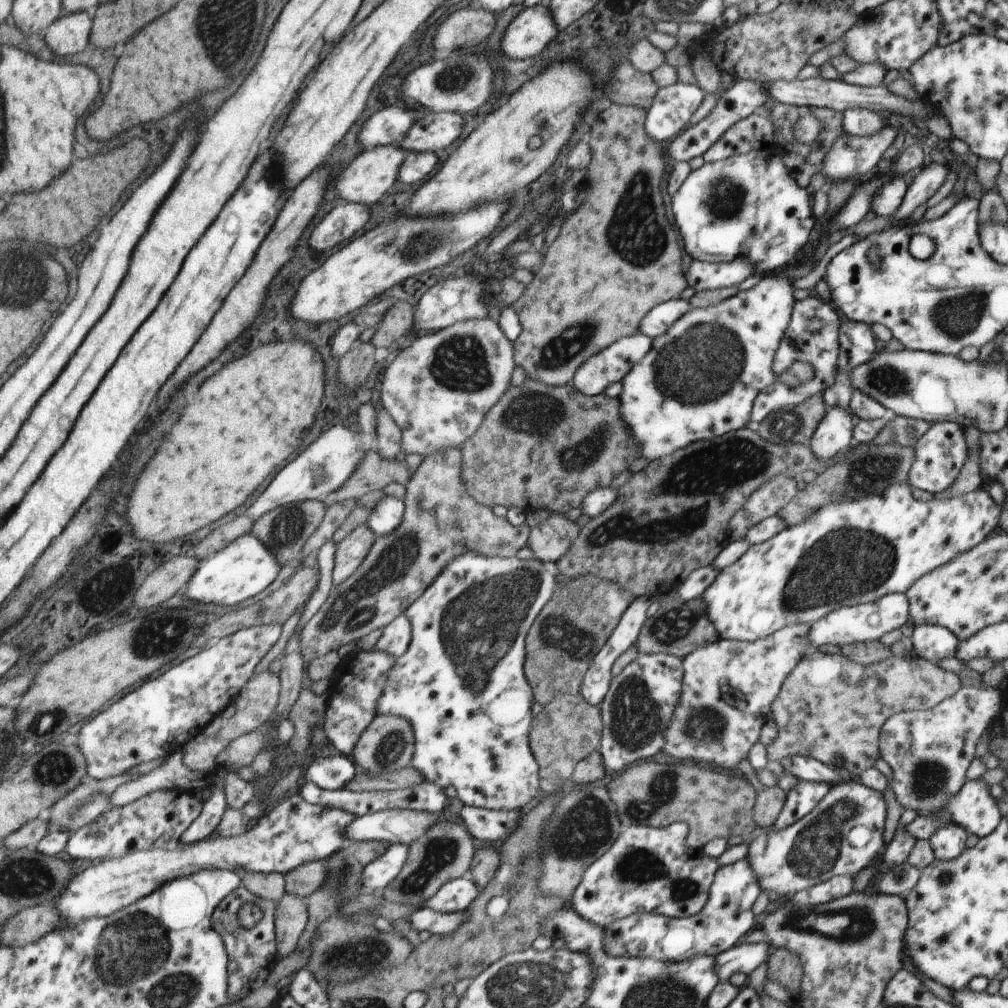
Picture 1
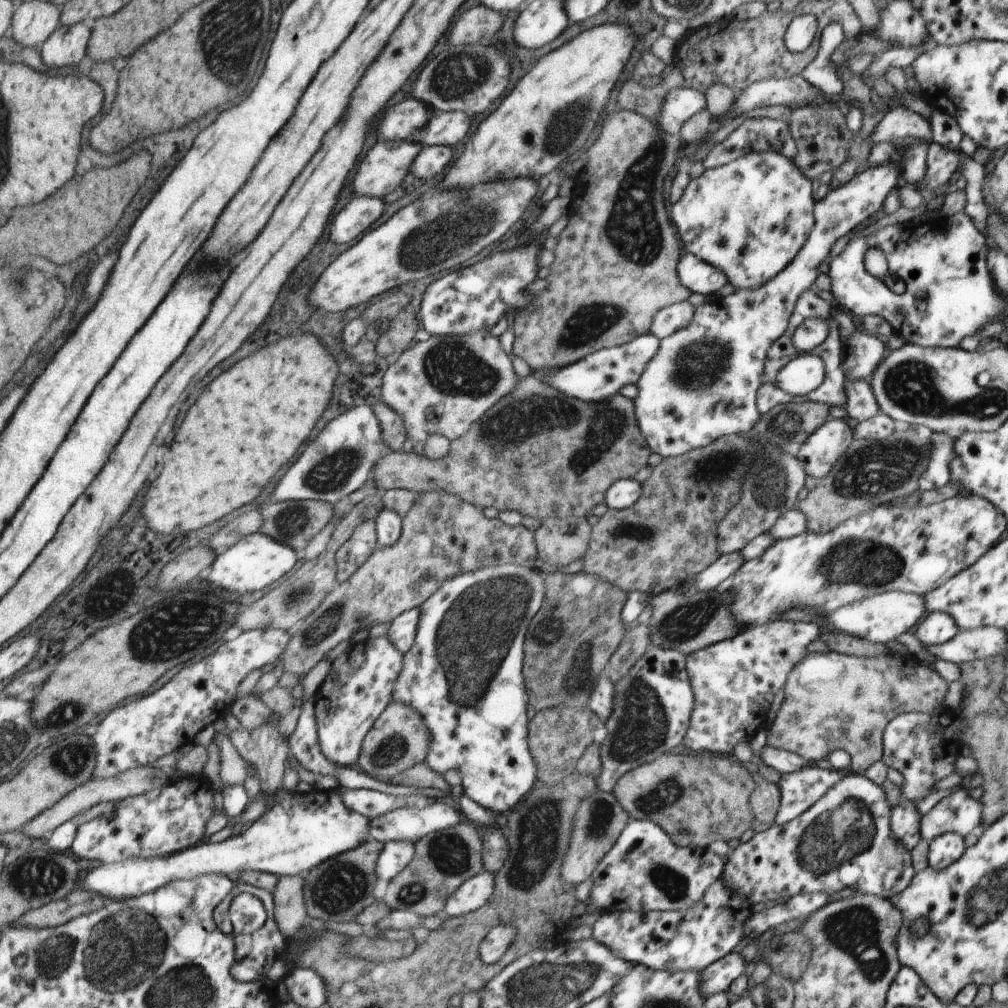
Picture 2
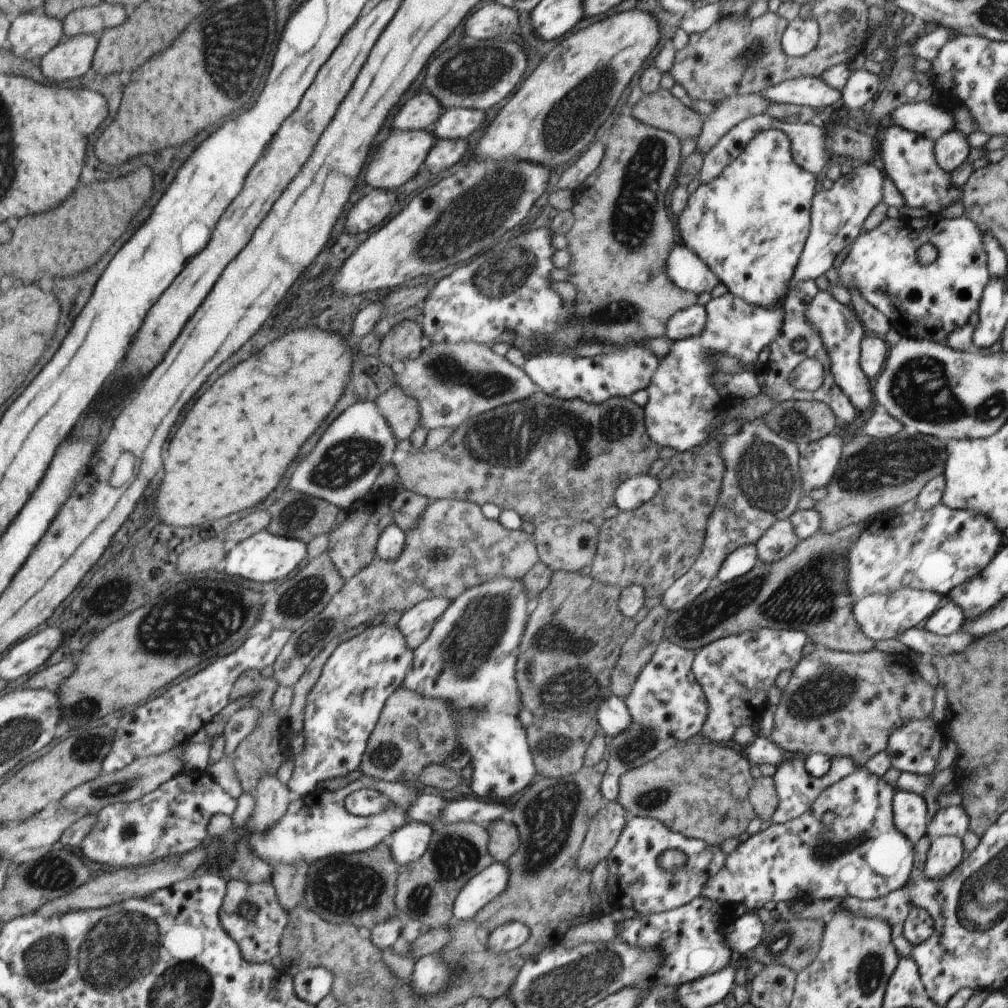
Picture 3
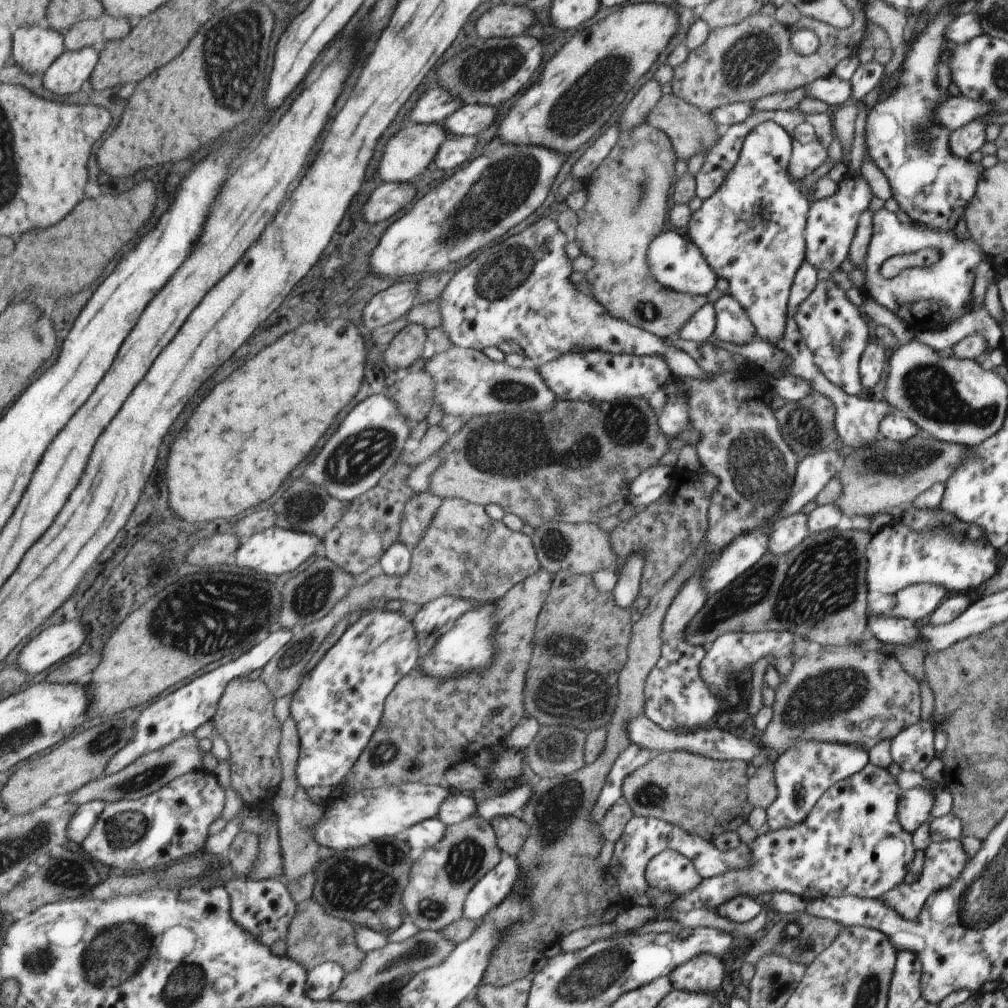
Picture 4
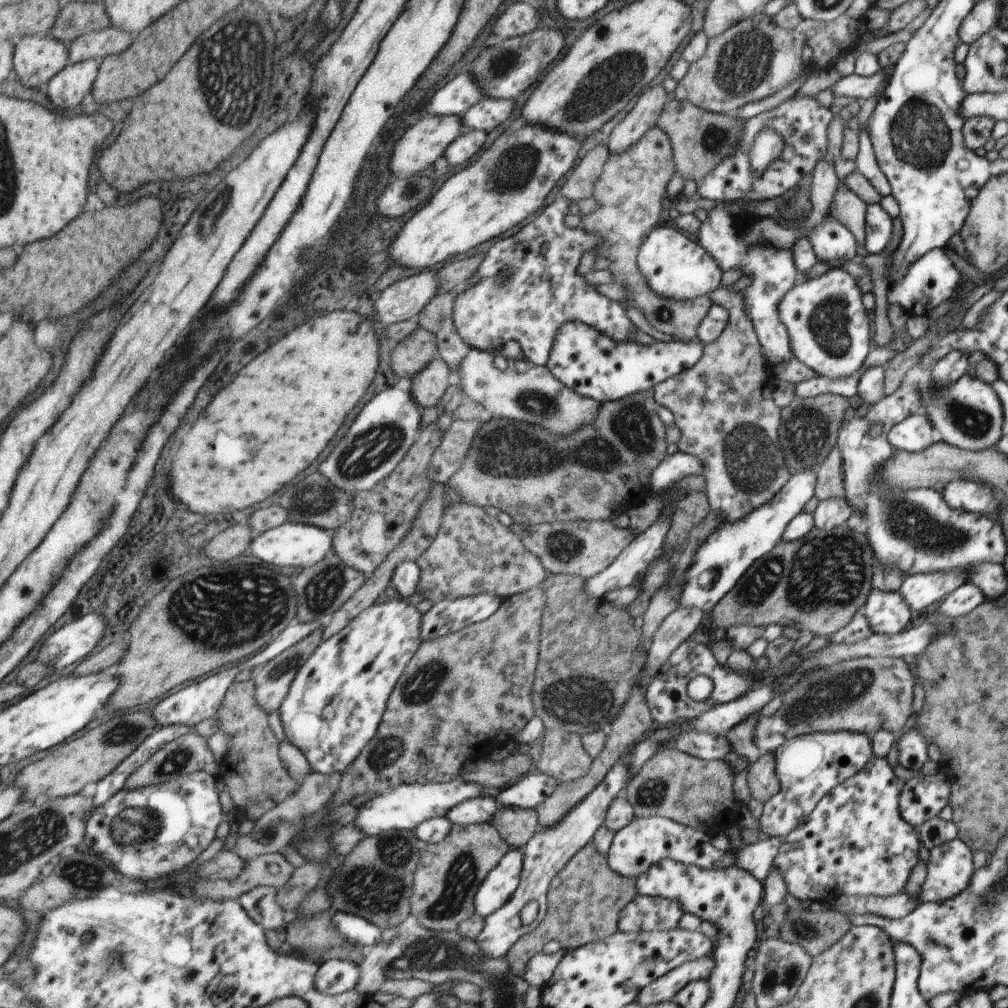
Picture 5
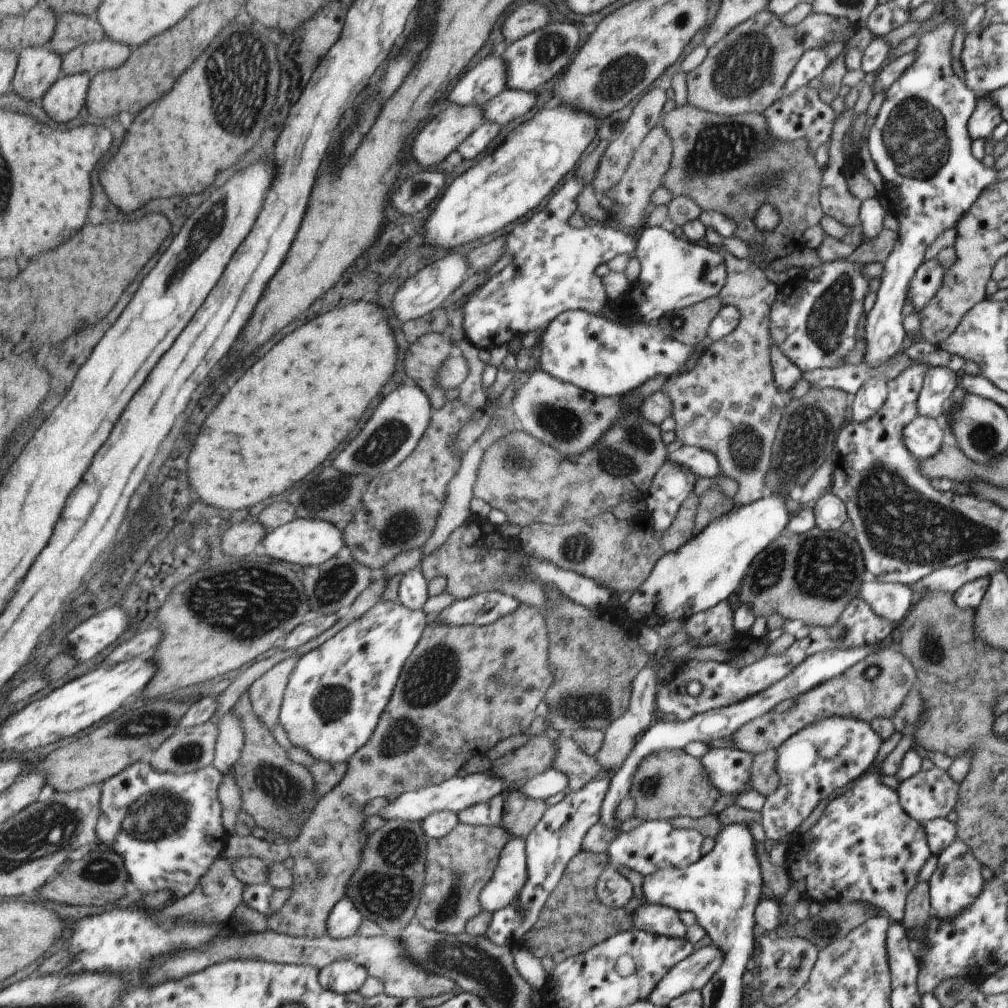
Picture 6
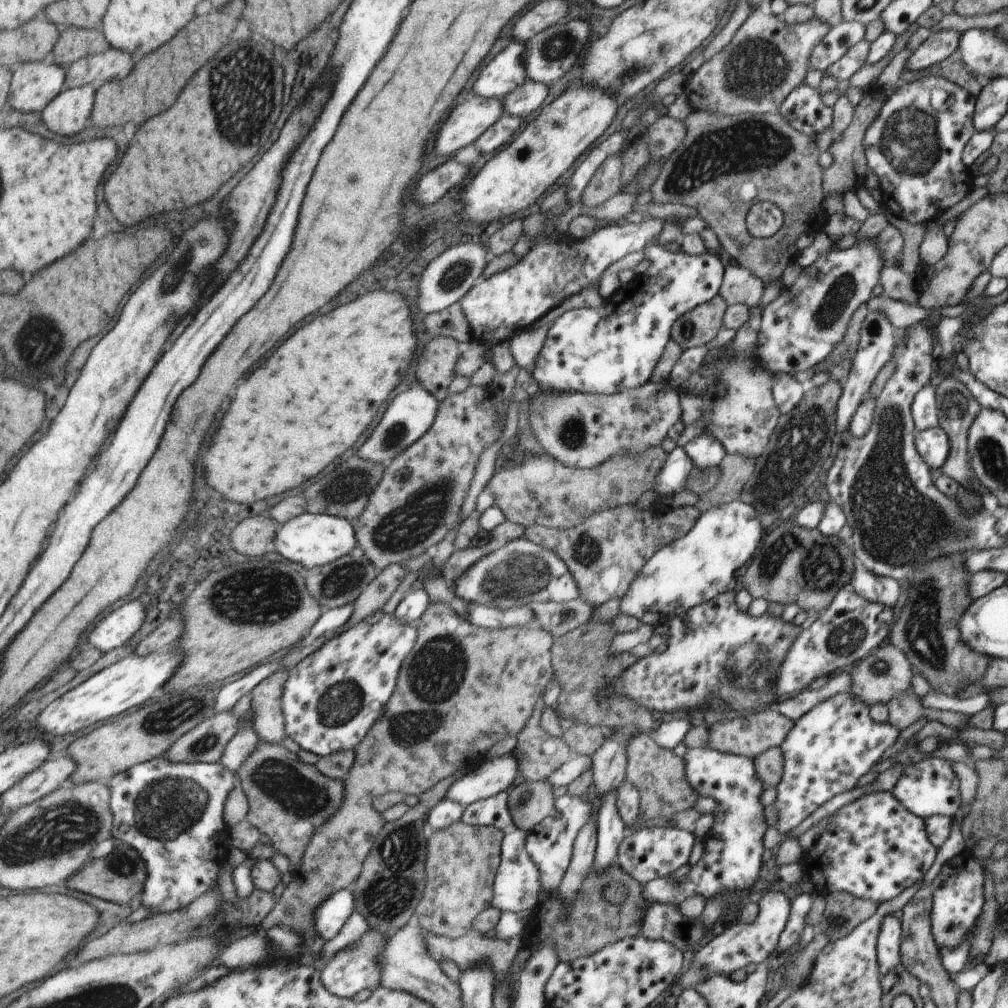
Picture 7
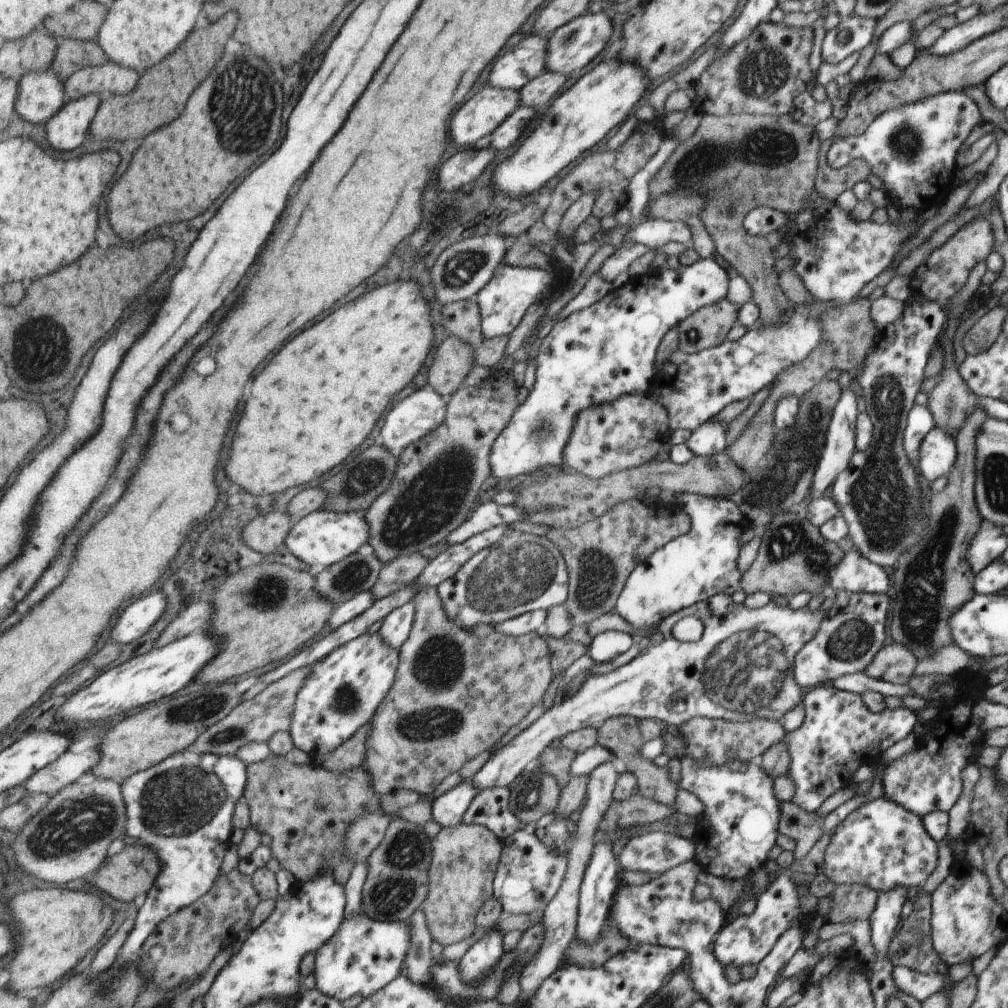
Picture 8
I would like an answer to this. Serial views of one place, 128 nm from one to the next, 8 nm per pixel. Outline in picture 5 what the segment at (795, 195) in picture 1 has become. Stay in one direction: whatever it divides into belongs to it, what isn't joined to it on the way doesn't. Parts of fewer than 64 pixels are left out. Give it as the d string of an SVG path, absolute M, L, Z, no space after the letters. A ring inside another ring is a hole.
M766 128L759 133L749 152L751 169L757 174L758 178L766 174L767 166L770 163L780 161L783 148L783 138L774 129ZM724 201L729 205L718 206L709 213L708 220L700 225L696 240L709 252L724 271L741 266L744 275L754 276L753 282L744 290L745 308L748 316L754 321L755 331L758 333L759 343L762 345L764 356L771 365L785 363L795 358L790 336L779 316L780 302L783 296L795 286L798 281L798 269L795 267L793 248L775 250L770 246L746 245L742 237L746 231L760 220L750 213L742 212L735 204L736 201Z

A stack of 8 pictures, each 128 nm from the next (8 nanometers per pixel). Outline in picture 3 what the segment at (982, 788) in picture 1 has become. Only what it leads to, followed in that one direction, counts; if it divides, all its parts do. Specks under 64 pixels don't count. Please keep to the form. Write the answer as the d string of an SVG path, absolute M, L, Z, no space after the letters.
M960 805L939 809L928 823L927 837L933 840L944 835L964 836L968 824L968 816Z

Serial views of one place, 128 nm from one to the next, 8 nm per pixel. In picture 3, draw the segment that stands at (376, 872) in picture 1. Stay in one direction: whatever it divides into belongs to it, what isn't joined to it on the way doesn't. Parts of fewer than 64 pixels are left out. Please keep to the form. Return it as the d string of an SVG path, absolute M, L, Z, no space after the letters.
M411 821L395 830L387 840L394 860L400 866L417 861L428 850L433 829L428 823Z

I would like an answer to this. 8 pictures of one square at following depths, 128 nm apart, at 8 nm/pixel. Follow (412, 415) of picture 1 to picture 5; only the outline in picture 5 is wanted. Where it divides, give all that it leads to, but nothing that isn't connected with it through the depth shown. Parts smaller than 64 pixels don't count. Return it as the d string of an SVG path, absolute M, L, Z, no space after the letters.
M470 349L462 366L452 370L452 383L460 384L464 400L480 402L484 412L489 410L500 418L539 426L559 437L571 435L598 419L602 404L562 384L547 366L536 365L519 374L512 366L504 370L496 367L494 360L491 351Z

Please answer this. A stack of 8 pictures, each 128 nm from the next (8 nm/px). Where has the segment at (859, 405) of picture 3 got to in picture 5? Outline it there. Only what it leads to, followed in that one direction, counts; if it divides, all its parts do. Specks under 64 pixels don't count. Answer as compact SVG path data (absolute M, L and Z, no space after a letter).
M831 267L817 278L796 281L779 307L780 320L789 332L795 358L815 370L818 376L832 380L852 376L872 350L870 320L862 299L856 280L840 267Z

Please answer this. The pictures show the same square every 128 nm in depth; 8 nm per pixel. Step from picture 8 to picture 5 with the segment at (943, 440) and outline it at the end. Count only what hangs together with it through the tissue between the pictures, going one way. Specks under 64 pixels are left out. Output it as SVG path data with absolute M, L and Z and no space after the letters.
M922 411L918 412L891 428L890 444L896 450L909 453L926 451L934 442L933 428L934 425L928 416Z

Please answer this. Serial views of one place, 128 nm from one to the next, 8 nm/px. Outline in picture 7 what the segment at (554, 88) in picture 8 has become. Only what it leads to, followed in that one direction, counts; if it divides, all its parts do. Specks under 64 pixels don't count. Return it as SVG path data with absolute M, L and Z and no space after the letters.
M527 78L503 98L506 114L521 116L523 119L530 116L536 108L542 106L549 90L550 86Z

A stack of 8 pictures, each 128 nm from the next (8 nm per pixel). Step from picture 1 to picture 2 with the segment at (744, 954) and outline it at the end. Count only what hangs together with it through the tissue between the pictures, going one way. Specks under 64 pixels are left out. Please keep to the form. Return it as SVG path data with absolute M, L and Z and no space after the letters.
M739 949L718 959L702 972L703 996L707 1000L708 997L728 991L731 984L750 969L740 955Z

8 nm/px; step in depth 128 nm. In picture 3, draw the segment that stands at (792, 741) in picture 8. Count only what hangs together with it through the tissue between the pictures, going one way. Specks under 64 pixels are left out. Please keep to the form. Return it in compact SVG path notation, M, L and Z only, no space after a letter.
M789 755L784 759L776 772L773 774L777 795L779 798L778 806L772 814L771 819L773 823L787 823L792 819L802 816L814 804L814 801L820 796L823 790L829 786L836 784L839 780L851 775L859 766L855 763L853 758L844 755L834 755L831 757L830 769L822 777L813 777L806 769L804 763L806 758L800 755Z

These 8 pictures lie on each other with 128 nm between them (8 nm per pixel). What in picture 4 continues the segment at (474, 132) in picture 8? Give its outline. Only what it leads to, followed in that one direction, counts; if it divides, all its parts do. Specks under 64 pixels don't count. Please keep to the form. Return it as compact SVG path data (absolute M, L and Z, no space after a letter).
M441 123L408 124L388 140L380 160L380 178L384 182L410 182L424 172L424 168L434 160L447 138L447 129Z

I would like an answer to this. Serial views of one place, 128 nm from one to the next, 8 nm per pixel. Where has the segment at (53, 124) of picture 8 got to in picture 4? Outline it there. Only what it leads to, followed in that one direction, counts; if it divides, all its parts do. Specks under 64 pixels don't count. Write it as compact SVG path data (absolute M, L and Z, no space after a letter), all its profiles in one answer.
M86 47L79 51L66 51L45 74L45 83L48 90L58 96L72 96L84 88L88 80L92 81L95 70L101 61L102 50L96 47Z

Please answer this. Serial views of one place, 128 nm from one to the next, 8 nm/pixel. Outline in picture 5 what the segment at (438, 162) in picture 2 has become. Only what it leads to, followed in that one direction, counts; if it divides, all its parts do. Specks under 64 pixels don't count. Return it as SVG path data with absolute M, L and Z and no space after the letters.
M464 128L461 135L447 148L448 164L450 166L462 166L464 162L470 162L484 146L487 132L478 129Z

